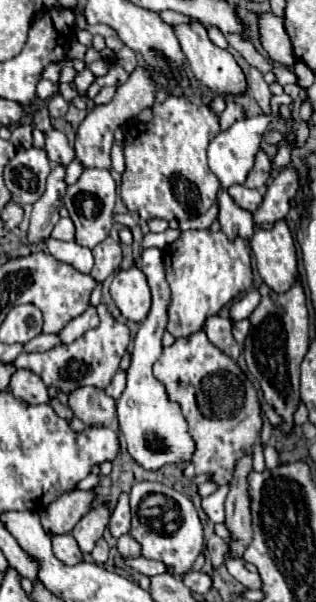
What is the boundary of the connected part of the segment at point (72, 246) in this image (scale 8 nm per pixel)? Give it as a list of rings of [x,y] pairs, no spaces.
[[[49,238],[47,246],[49,246],[49,254],[53,254],[59,262],[69,264],[83,274],[91,274],[93,254],[91,254],[89,248],[83,248],[75,242],[61,242],[61,240],[55,240],[55,238]]]

